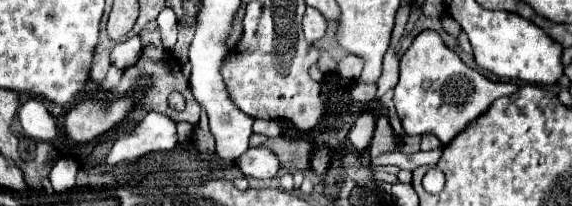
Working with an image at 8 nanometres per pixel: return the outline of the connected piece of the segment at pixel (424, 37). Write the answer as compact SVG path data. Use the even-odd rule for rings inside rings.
M422 31L400 59L400 81L394 87L394 105L406 135L430 133L430 135L436 135L444 145L448 145L456 135L460 135L460 131L464 131L464 127L468 127L468 123L474 123L484 111L488 111L488 107L498 97L512 95L516 91L518 91L516 83L494 83L494 81L488 81L478 71L470 69L452 49L448 49L442 43L436 31Z

